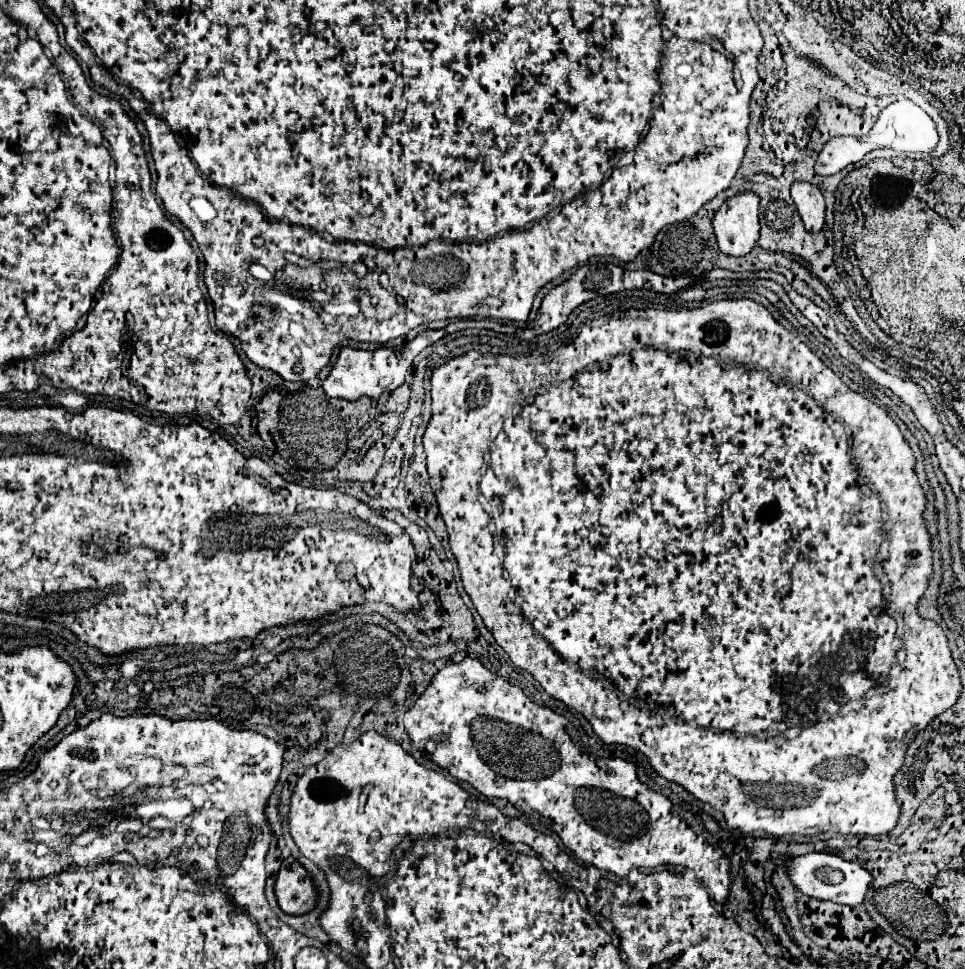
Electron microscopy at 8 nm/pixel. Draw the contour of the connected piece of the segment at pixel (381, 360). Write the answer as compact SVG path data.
M342 348L332 372L324 380L322 388L332 398L344 400L358 400L362 396L378 398L384 390L396 390L404 384L406 372L412 366L412 356L398 348L376 348L376 350L356 350L356 348Z

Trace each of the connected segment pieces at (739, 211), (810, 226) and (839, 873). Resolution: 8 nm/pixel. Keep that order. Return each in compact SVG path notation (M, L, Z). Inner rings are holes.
M742 192L728 198L714 214L712 226L718 246L724 254L746 256L758 240L760 198L754 192Z
M810 182L792 184L792 200L802 216L808 232L818 232L824 226L824 196L818 186Z
M810 852L798 858L792 858L788 862L788 874L792 884L806 896L818 898L818 900L830 900L836 904L848 904L848 906L860 906L866 902L866 896L872 888L872 874L862 868L856 862L848 862L836 854L820 854Z

